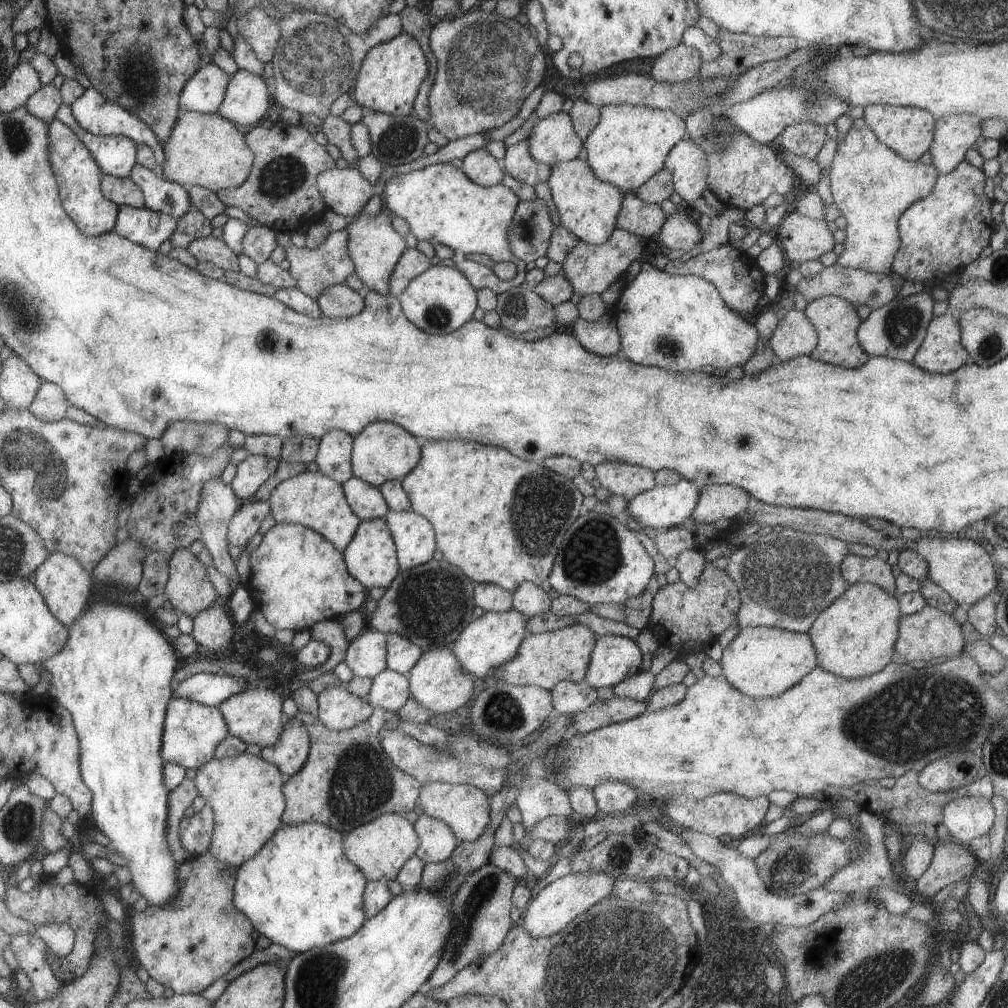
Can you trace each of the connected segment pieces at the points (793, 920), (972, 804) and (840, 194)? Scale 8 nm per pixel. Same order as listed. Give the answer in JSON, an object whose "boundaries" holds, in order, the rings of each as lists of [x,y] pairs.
{"boundaries":[[[[689,829],[678,830],[678,841],[682,840],[689,846],[689,850],[705,860],[711,868],[719,871],[721,878],[734,892],[739,908],[743,916],[749,920],[751,925],[762,925],[764,923],[782,924],[786,927],[802,927],[817,920],[821,915],[829,911],[839,910],[850,898],[851,893],[841,891],[828,891],[823,887],[811,889],[802,895],[791,895],[790,897],[780,897],[769,892],[756,871],[754,862],[749,857],[745,857],[733,848],[721,844],[715,837]]],[[[961,797],[951,802],[946,802],[942,808],[942,824],[947,828],[949,838],[959,844],[966,845],[988,833],[995,822],[995,812],[991,802],[983,797]]],[[[862,118],[853,120],[842,141],[836,141],[836,150],[828,172],[832,202],[846,222],[843,251],[836,256],[836,263],[842,267],[863,269],[870,273],[889,273],[894,254],[900,245],[897,219],[910,204],[931,192],[937,175],[931,163],[924,165],[899,156],[877,140]]]]}

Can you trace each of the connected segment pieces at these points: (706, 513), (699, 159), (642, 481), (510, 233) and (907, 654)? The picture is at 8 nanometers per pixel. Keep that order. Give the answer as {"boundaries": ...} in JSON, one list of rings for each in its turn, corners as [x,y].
{"boundaries":[[[[730,484],[706,485],[698,493],[696,505],[690,514],[697,524],[727,519],[732,523],[743,514],[749,502],[745,490]]],[[[689,138],[681,139],[669,150],[664,167],[671,173],[674,191],[684,204],[691,204],[707,188],[705,153]]],[[[603,462],[595,466],[594,472],[600,486],[608,490],[611,495],[621,496],[624,502],[656,485],[654,472],[645,470],[641,466],[629,466],[621,462]]],[[[542,200],[519,201],[506,228],[510,253],[524,263],[546,256],[553,227]]],[[[924,605],[920,612],[901,616],[894,652],[897,652],[905,662],[929,661],[938,657],[957,657],[961,654],[963,646],[963,634],[953,616],[947,614],[947,612],[941,612],[939,608]]]]}

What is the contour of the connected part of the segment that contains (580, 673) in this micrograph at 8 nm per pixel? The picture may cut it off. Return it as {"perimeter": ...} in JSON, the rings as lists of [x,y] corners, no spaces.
{"perimeter":[[[577,622],[556,631],[527,634],[521,641],[517,654],[509,662],[504,662],[493,670],[490,678],[510,685],[535,685],[548,691],[559,681],[579,682],[585,676],[596,637],[594,632]]]}

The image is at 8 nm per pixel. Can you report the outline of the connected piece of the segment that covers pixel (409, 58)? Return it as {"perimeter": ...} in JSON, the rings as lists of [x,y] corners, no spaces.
{"perimeter":[[[398,34],[386,42],[373,46],[363,58],[351,89],[353,101],[365,109],[400,117],[416,111],[415,95],[419,84],[427,76],[427,60],[413,36]]]}

